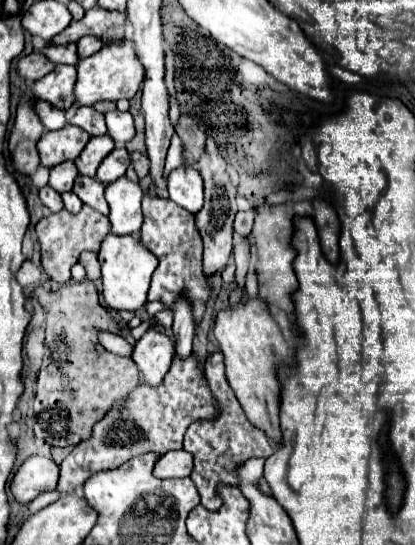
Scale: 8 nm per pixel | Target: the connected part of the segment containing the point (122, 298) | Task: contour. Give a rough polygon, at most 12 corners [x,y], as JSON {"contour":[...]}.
{"contour":[[137,237],[101,241],[103,297],[111,309],[147,303],[159,261]]}

